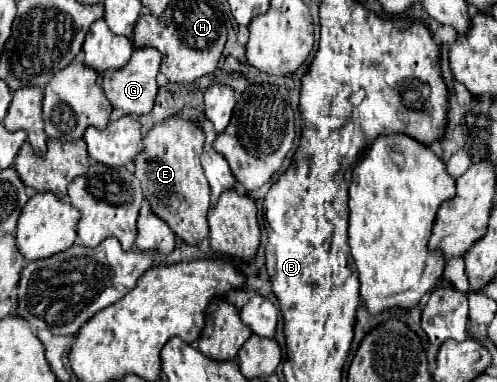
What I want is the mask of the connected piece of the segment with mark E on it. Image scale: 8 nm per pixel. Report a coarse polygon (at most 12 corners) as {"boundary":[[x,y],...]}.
{"boundary":[[172,115],[142,137],[134,175],[188,245],[208,237],[202,127]]}

